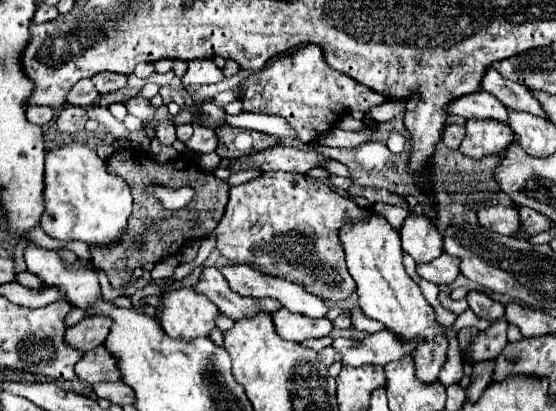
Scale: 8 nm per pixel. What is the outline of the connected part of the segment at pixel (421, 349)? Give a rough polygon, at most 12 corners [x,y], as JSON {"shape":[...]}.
{"shape":[[376,210],[340,244],[362,312],[404,340],[434,382],[448,340],[402,264],[400,234]]}

